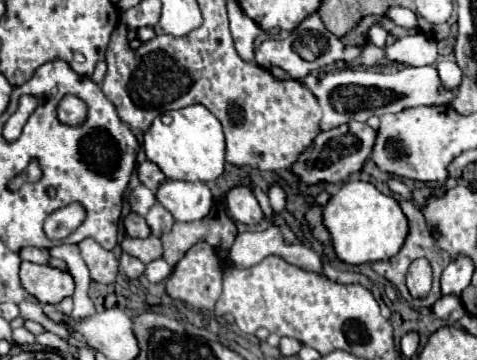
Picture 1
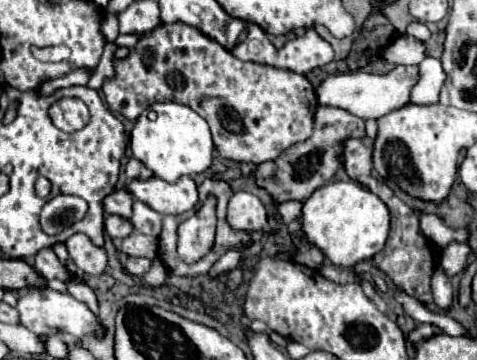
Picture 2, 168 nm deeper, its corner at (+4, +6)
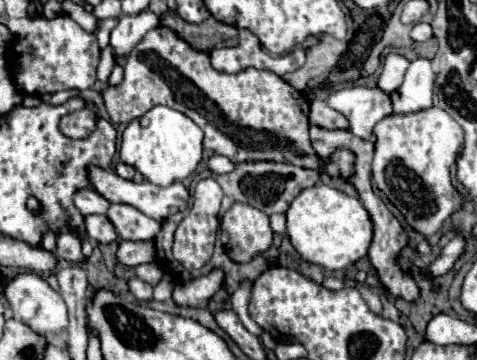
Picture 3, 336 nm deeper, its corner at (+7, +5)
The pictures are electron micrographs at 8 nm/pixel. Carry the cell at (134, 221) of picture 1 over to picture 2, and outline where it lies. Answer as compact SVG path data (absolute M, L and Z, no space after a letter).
M117 214L105 216L105 232L111 238L127 238L133 232L133 226L127 218L119 218Z

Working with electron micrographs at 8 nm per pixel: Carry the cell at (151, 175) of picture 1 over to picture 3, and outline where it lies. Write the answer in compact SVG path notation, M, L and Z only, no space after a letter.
M118 163L118 165L116 165L116 173L118 173L122 179L130 179L130 181L136 181L136 183L142 183L142 181L144 181L144 177L142 177L134 167L130 167L130 165L126 165L126 163Z

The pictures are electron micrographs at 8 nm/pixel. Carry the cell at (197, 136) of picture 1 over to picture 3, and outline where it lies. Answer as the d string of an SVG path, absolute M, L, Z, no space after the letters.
M158 105L152 107L140 120L134 119L122 133L120 161L136 167L146 181L154 185L172 185L194 173L202 159L202 131L184 113Z

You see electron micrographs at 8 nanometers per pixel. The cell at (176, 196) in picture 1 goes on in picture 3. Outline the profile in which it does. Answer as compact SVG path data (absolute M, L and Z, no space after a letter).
M88 167L88 179L92 179L92 189L96 193L100 193L104 199L108 199L110 203L132 205L132 207L140 209L144 215L148 215L156 221L164 221L170 215L184 211L186 205L188 205L188 189L182 183L172 183L168 187L152 185L148 181L134 183L134 181L128 181L128 179L120 179L112 169L102 169L102 167Z

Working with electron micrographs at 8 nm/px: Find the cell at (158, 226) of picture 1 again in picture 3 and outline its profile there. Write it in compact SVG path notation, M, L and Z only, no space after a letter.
M110 205L106 217L114 225L120 239L126 241L148 241L160 231L160 223L140 213L130 205Z

